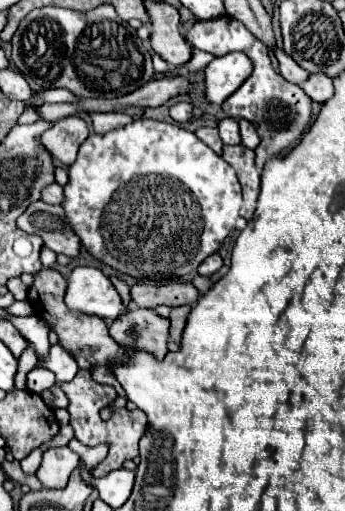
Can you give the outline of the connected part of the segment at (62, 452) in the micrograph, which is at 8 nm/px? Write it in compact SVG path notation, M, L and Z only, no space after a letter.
M67 446L49 448L43 454L43 462L35 476L41 480L45 488L61 490L67 486L67 480L71 472L77 468L77 464L79 464L79 456L73 450L69 450Z

